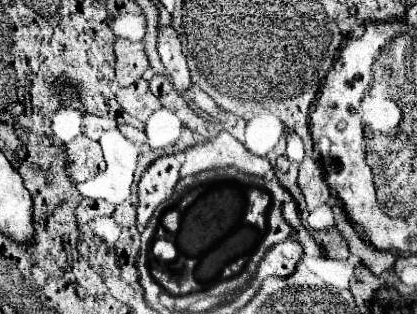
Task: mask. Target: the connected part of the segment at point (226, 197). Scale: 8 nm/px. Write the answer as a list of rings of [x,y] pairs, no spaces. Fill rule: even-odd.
[[[213,169],[203,171],[197,177],[183,177],[175,185],[175,193],[169,197],[167,207],[179,209],[181,225],[171,241],[179,249],[181,271],[169,271],[167,265],[151,269],[153,279],[173,295],[187,295],[207,289],[219,281],[239,275],[251,259],[257,245],[267,235],[267,209],[271,195],[257,185],[237,185],[243,175],[239,169]]]

